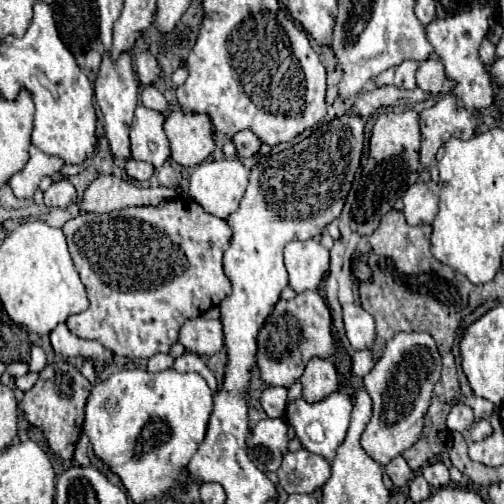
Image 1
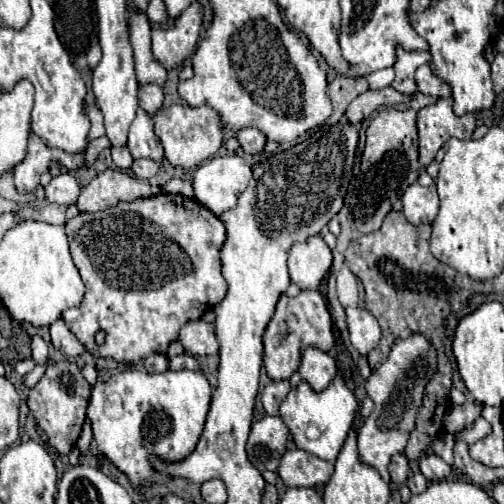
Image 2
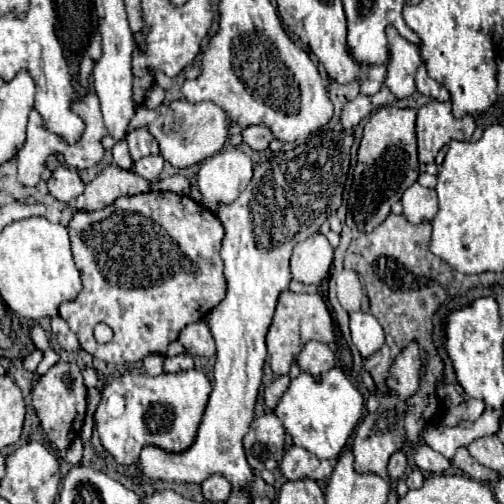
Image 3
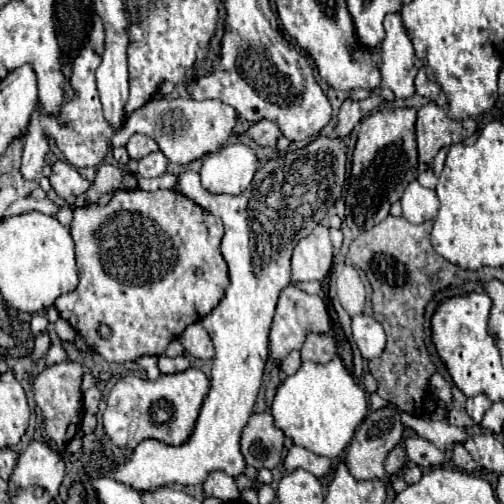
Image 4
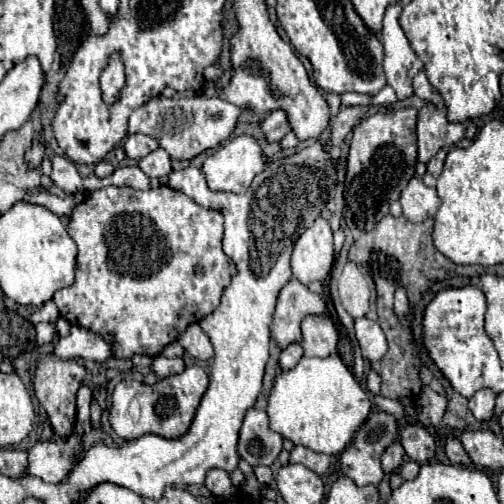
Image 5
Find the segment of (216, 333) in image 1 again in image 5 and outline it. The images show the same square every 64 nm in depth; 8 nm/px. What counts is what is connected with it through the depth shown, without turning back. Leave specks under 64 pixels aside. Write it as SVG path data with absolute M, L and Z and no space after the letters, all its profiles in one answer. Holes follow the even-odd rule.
M190 324L178 338L178 342L184 346L184 350L198 358L198 360L208 360L214 356L214 348L212 342L208 340L208 336L202 332L202 328L198 324Z

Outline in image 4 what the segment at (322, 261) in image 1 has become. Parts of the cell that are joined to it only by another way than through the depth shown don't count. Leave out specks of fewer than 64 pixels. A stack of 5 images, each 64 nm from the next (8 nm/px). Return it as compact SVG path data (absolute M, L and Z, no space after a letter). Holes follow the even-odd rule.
M318 224L310 236L300 240L292 254L292 280L324 280L332 268L332 242L328 230Z

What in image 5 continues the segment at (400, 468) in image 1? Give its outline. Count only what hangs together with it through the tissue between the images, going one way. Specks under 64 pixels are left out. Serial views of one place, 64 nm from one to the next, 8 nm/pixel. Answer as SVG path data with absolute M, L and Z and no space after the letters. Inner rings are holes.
M400 442L390 444L390 446L386 448L384 456L382 456L382 468L384 468L386 474L392 474L392 472L396 472L396 470L404 464L404 460L406 460L406 454L404 454L402 444L400 444Z

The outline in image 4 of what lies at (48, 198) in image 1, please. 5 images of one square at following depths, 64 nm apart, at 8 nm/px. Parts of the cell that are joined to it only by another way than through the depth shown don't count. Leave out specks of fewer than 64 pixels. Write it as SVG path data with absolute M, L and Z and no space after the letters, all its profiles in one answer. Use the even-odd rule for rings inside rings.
M56 162L52 166L50 186L60 198L64 198L66 202L74 202L76 196L80 196L88 190L90 182L84 180L74 166L70 166L66 162Z

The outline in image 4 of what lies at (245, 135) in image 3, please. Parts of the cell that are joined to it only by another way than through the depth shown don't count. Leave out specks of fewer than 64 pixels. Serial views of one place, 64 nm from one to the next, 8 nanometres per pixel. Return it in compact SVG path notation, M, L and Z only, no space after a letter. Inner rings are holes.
M260 120L260 122L252 124L252 126L246 130L246 134L248 134L258 146L262 146L262 148L274 146L276 140L280 138L280 130L278 130L276 124L272 124L270 120Z

